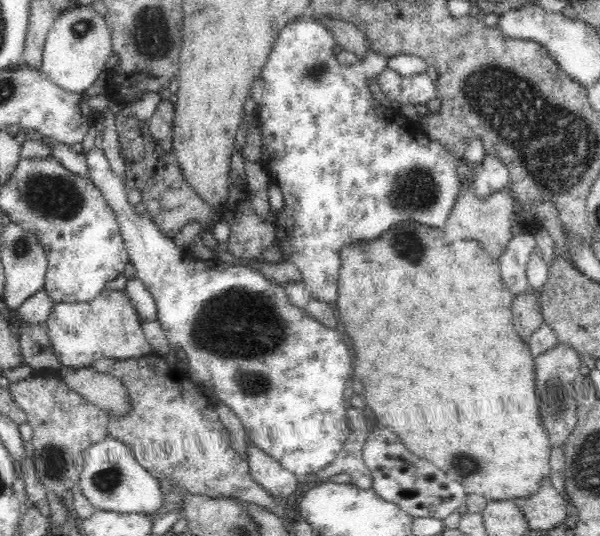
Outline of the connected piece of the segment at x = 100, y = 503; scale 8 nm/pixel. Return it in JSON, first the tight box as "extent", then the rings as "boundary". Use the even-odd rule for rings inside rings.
{"extent":[77,434,163,515],"boundary":[[[109,434],[101,442],[87,448],[85,466],[77,485],[95,510],[143,515],[156,513],[160,509],[163,504],[163,493],[158,480],[135,460],[131,447]]]}

